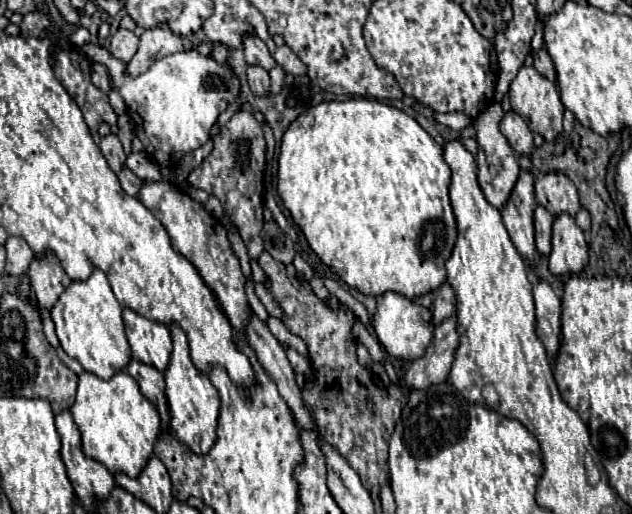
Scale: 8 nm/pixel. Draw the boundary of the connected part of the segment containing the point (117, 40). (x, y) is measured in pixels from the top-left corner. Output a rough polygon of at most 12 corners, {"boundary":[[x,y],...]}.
{"boundary":[[128,29],[112,35],[108,51],[120,61],[130,61],[138,37]]}

